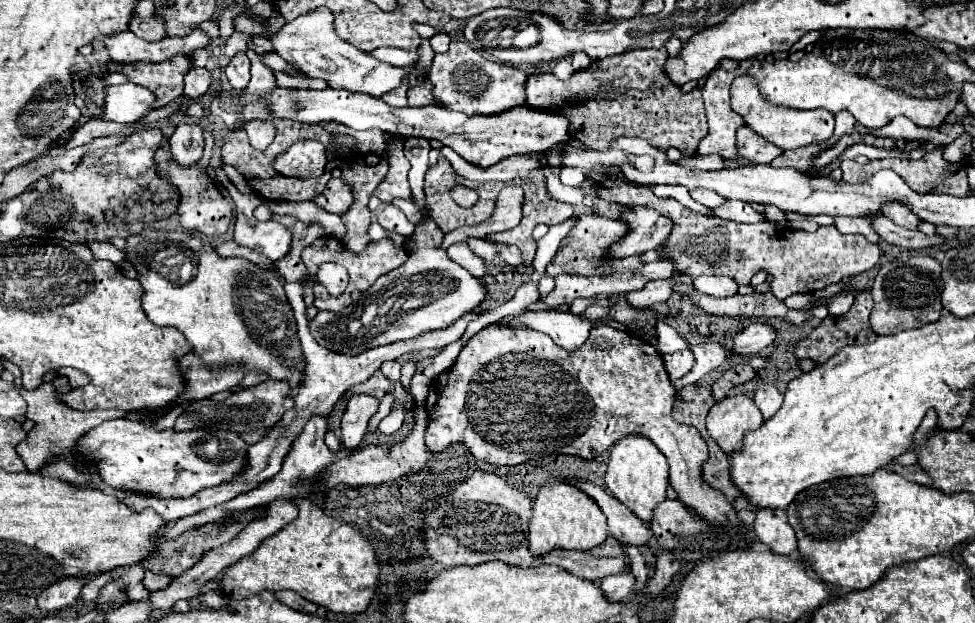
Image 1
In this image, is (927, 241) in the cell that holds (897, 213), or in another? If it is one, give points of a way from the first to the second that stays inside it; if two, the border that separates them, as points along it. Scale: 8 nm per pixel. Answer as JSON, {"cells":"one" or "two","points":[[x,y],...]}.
{"cells":"two","points":[[882,214],[886,216],[886,218],[892,220],[892,222],[895,222],[898,226],[910,230],[917,229]]}

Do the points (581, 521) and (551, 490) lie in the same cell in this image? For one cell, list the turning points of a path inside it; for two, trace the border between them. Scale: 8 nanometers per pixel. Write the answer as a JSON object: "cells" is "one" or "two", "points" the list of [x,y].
{"cells":"one","points":[[566,506]]}

